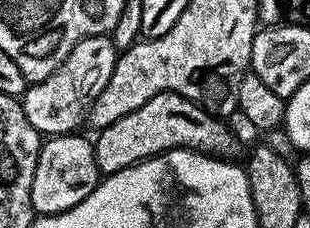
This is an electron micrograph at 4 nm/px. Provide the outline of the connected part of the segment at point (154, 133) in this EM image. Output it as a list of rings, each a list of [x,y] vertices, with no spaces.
[[[175,91],[152,97],[144,109],[128,113],[116,125],[104,129],[97,136],[94,152],[98,169],[103,176],[109,177],[129,167],[137,167],[150,159],[157,159],[169,151],[196,151],[211,157],[221,156],[232,142],[229,126],[219,116],[210,114],[198,104],[180,97]]]

